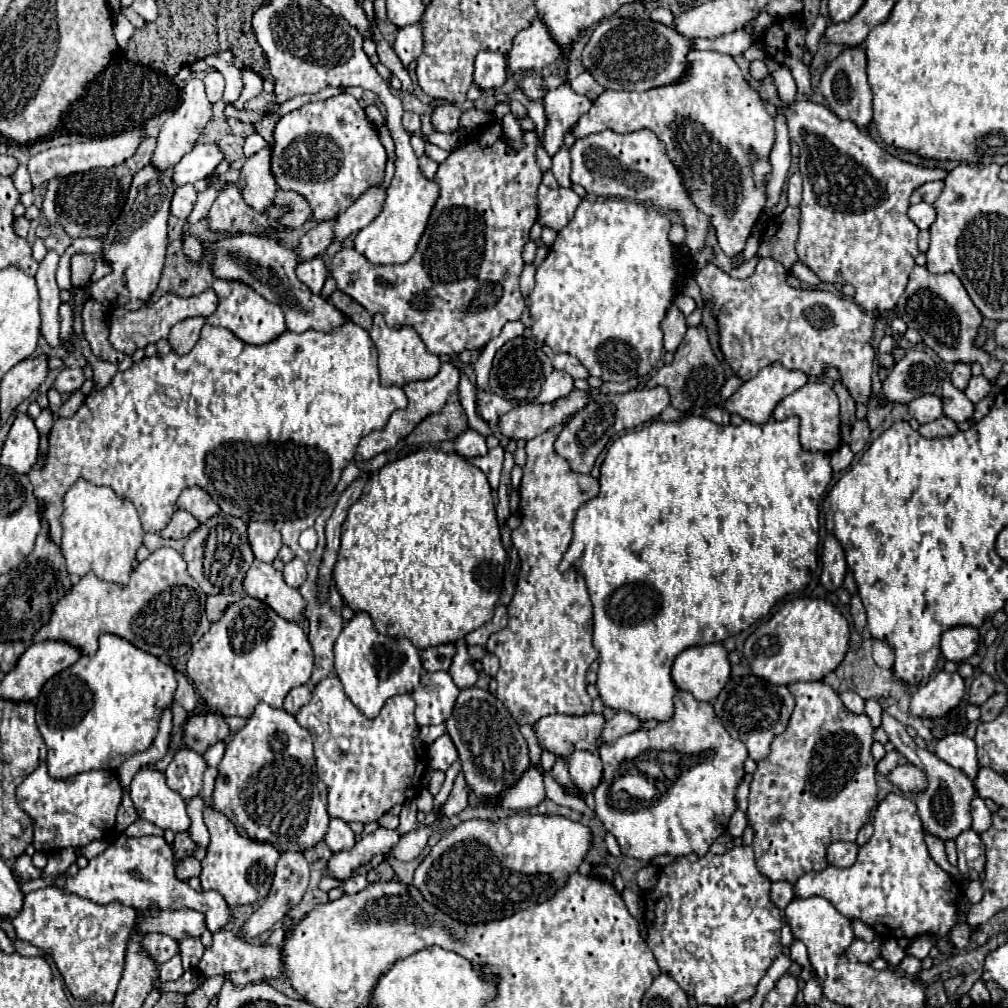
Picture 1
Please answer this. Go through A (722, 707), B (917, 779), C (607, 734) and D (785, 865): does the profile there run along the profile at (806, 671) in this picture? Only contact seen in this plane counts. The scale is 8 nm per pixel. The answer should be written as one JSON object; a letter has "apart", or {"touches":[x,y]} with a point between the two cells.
{"A":{"touches":[767,680]},"B":"apart","C":"apart","D":{"touches":[804,681]}}

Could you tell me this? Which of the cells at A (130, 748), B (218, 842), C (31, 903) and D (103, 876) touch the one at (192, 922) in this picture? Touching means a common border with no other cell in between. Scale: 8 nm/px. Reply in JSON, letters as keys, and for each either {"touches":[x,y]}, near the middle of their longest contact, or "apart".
{"A":"apart","B":"apart","C":{"touches":[134,921]},"D":{"touches":[190,909]}}

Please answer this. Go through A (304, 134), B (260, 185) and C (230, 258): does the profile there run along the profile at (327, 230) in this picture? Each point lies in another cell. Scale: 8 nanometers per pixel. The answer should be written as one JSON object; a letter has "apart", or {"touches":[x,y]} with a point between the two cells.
{"A":{"touches":[327,219]},"B":"apart","C":{"touches":[297,254]}}

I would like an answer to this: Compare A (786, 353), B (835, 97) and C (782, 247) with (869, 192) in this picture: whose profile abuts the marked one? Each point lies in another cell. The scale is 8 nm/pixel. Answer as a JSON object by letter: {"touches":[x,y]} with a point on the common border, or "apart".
{"A":{"touches":[863,307]},"B":{"touches":[847,119]},"C":{"touches":[798,234]}}

